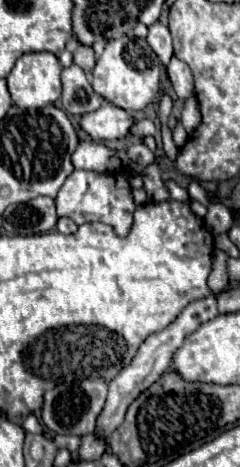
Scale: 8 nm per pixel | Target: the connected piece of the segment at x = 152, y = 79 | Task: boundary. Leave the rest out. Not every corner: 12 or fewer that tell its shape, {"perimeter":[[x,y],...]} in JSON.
{"perimeter":[[144,38],[110,40],[92,88],[128,112],[160,92],[160,60]]}

